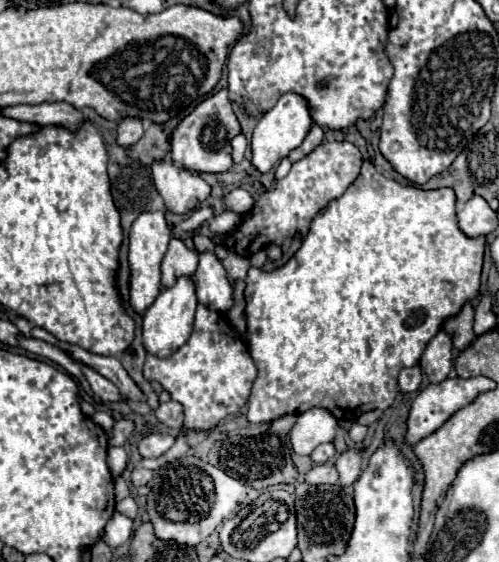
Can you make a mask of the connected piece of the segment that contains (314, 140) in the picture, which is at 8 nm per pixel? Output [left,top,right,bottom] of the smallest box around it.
[288,125,324,163]

